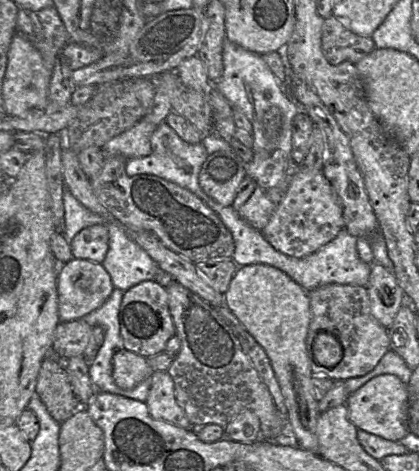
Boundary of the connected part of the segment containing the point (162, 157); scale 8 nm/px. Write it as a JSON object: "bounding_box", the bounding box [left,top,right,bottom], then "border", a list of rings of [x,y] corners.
{"bounding_box":[126,121,230,203],"border":[[[165,121],[157,126],[151,135],[150,142],[151,154],[128,160],[126,164],[127,175],[132,177],[149,174],[161,177],[190,190],[206,203],[210,197],[203,192],[198,181],[201,167],[209,155],[220,150],[230,149],[229,143],[215,133],[204,136],[202,142],[196,144],[187,143]]]}

